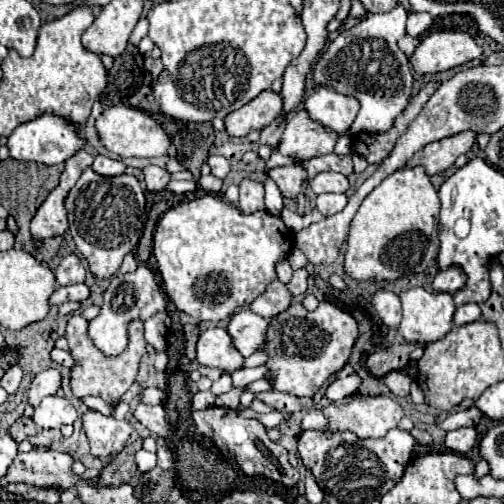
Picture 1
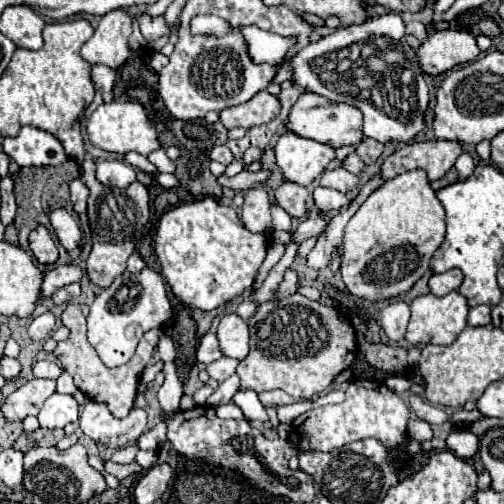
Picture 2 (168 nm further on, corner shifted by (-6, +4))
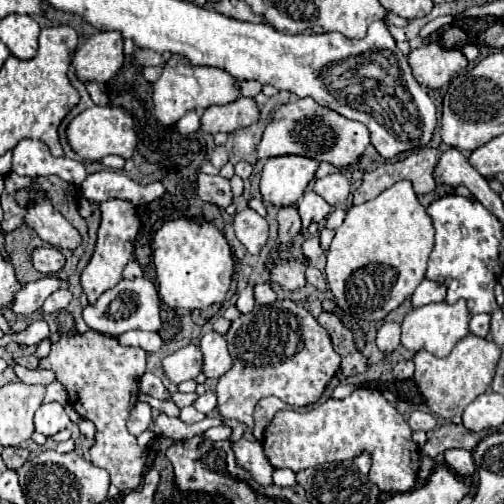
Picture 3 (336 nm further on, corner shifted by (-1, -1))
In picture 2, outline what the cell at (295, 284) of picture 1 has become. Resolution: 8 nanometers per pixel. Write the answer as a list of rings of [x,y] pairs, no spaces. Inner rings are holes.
[[[286,270],[282,282],[278,284],[278,292],[276,292],[274,296],[276,296],[276,298],[286,298],[286,296],[290,296],[290,294],[296,292],[296,286],[298,286],[298,276],[296,276],[296,272]]]

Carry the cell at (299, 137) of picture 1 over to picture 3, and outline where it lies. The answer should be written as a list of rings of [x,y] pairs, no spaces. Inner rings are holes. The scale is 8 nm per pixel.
[[[303,155],[271,157],[261,171],[261,195],[275,207],[295,205],[315,177],[319,161]]]

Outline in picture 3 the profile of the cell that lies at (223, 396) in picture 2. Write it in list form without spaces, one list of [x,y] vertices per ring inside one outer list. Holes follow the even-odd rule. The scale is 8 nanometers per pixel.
[[[207,391],[205,395],[201,395],[197,401],[195,401],[195,409],[209,415],[213,413],[217,407],[217,393],[215,391]]]

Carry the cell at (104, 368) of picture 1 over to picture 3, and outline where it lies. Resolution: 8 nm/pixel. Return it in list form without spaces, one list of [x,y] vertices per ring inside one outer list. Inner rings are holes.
[[[69,311],[57,313],[57,331],[61,339],[51,345],[51,353],[39,361],[39,367],[55,371],[57,381],[69,393],[73,409],[95,423],[97,437],[91,447],[91,463],[105,469],[119,491],[129,493],[139,487],[147,459],[147,453],[125,427],[129,411],[137,403],[139,379],[145,373],[147,353],[141,347],[121,345],[117,339],[101,339],[101,335],[93,331],[79,333],[73,313]]]

